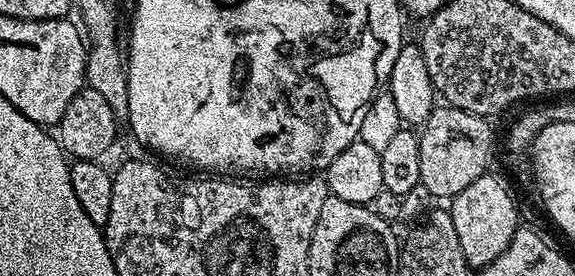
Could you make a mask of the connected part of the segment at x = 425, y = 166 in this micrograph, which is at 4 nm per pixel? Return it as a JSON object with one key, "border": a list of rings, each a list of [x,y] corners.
{"border":[[[449,105],[441,106],[433,106],[430,115],[419,130],[418,155],[421,156],[419,179],[420,183],[428,189],[431,198],[448,201],[464,191],[470,183],[474,183],[474,180],[480,178],[484,172],[487,172],[494,143],[494,133],[490,127],[491,122],[487,118],[462,111],[461,108],[454,108]]]}

